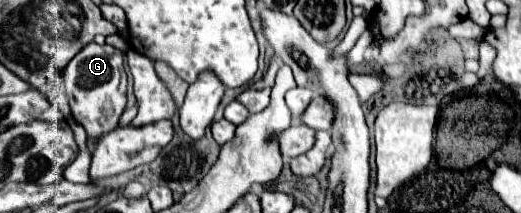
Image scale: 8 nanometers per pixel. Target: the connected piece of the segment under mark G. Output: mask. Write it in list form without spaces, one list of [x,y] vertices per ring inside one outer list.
[[[85,45],[61,71],[61,83],[69,99],[73,117],[87,131],[89,139],[99,141],[103,135],[119,127],[119,117],[127,105],[127,75],[123,53],[111,45]]]

